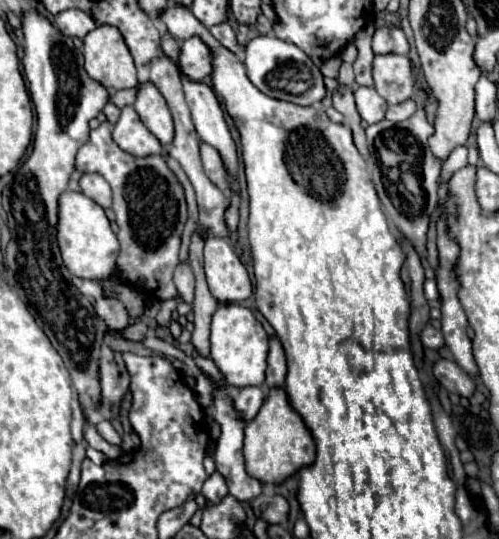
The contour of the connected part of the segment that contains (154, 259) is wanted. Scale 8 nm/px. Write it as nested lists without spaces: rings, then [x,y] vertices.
[[[101,122],[91,130],[89,140],[79,148],[75,158],[75,170],[81,174],[101,174],[113,190],[113,210],[117,214],[117,238],[121,252],[113,274],[125,278],[131,286],[143,284],[143,292],[155,294],[159,300],[171,300],[177,296],[173,284],[173,272],[179,264],[181,234],[187,222],[187,204],[183,186],[171,172],[163,156],[131,158],[131,154],[119,150],[113,138],[113,124]]]

